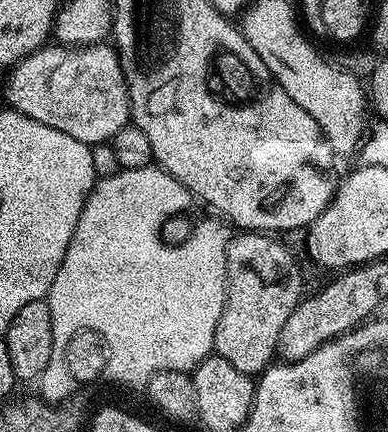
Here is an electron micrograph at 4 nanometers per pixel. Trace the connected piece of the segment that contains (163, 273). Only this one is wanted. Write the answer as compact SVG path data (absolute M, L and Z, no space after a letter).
M154 165L136 170L120 170L119 173L100 178L91 189L91 195L87 197L85 208L77 220L77 228L73 228L73 240L69 240L69 248L65 252L65 260L61 260L61 268L57 268L57 276L53 276L53 284L46 296L49 316L53 316L53 353L49 356L49 364L45 364L45 372L37 380L37 386L41 393L42 401L52 404L63 404L71 397L69 392L69 375L67 375L67 334L76 330L79 326L95 326L111 342L113 357L109 367L117 377L127 379L127 382L139 382L140 378L146 377L156 367L170 366L179 371L187 366L203 361L212 353L215 344L217 324L221 320L221 312L225 308L227 299L227 244L229 241L228 227L218 226L215 222L203 218L191 226L191 231L180 242L167 242L163 235L163 229L167 226L170 218L179 218L193 203L193 195L184 188L172 174L166 174Z

